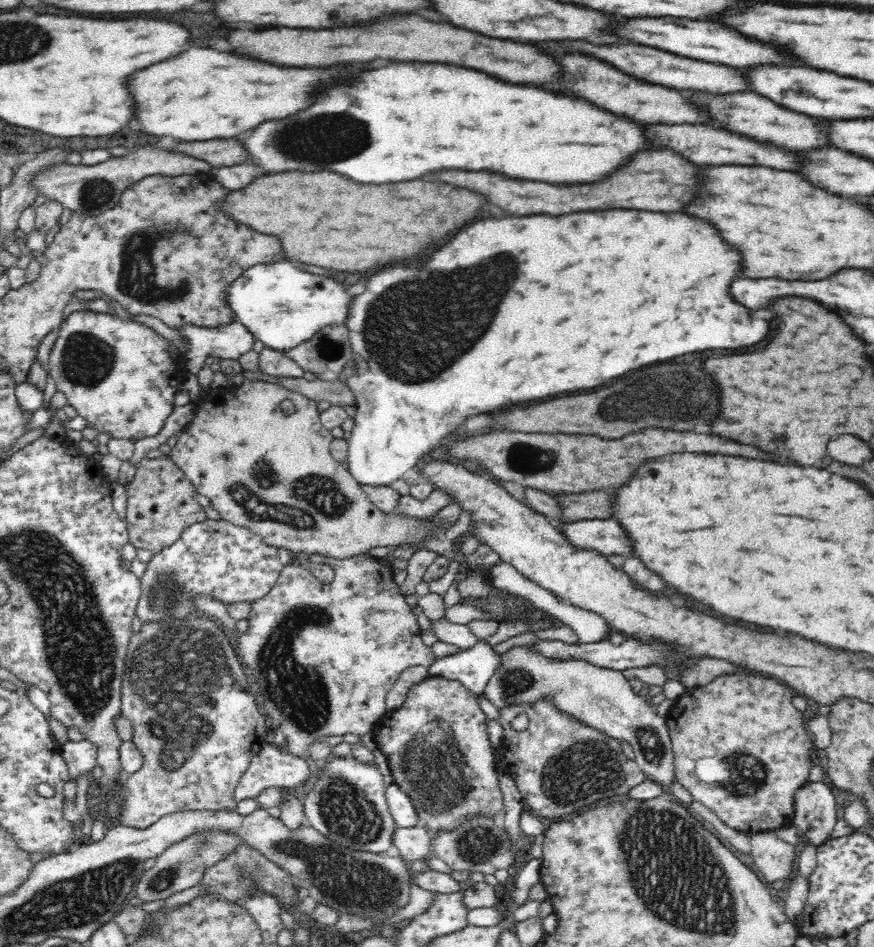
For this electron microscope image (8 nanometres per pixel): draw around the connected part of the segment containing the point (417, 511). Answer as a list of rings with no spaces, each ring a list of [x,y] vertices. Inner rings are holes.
[[[433,490],[432,494],[423,501],[412,498],[412,495],[400,496],[398,498],[398,506],[394,508],[394,512],[398,515],[424,522],[424,520],[429,520],[448,504],[448,497],[444,493],[438,493]]]

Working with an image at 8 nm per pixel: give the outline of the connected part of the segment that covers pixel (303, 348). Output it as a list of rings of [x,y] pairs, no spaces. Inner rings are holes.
[[[330,322],[329,326],[318,328],[308,340],[302,340],[294,348],[284,348],[280,352],[292,359],[302,370],[315,374],[319,380],[336,381],[344,366],[350,362],[353,354],[347,336],[344,324]]]

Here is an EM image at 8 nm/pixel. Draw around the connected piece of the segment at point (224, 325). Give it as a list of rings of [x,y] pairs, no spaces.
[[[230,320],[230,322],[220,322],[220,324],[214,324],[214,326],[198,326],[193,322],[180,322],[176,326],[170,326],[176,328],[176,332],[182,336],[182,348],[184,353],[182,356],[187,360],[187,372],[197,374],[200,366],[206,362],[216,358],[230,358],[230,360],[236,360],[239,356],[242,356],[244,352],[252,349],[254,343],[254,337],[246,330],[246,327],[242,326],[238,321]]]

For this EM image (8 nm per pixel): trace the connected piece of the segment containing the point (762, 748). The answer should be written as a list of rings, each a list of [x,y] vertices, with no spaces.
[[[736,674],[722,675],[714,682],[709,682],[707,685],[694,687],[685,690],[680,696],[672,701],[670,708],[667,711],[665,718],[666,729],[668,730],[671,750],[672,750],[672,771],[685,787],[686,793],[693,800],[698,800],[716,814],[718,819],[726,826],[747,833],[750,835],[775,831],[781,827],[793,826],[794,811],[795,811],[795,794],[806,783],[810,782],[810,770],[814,766],[814,751],[816,750],[814,738],[808,728],[808,721],[804,717],[804,711],[798,710],[792,704],[792,690],[790,686],[772,676],[758,674]]]

